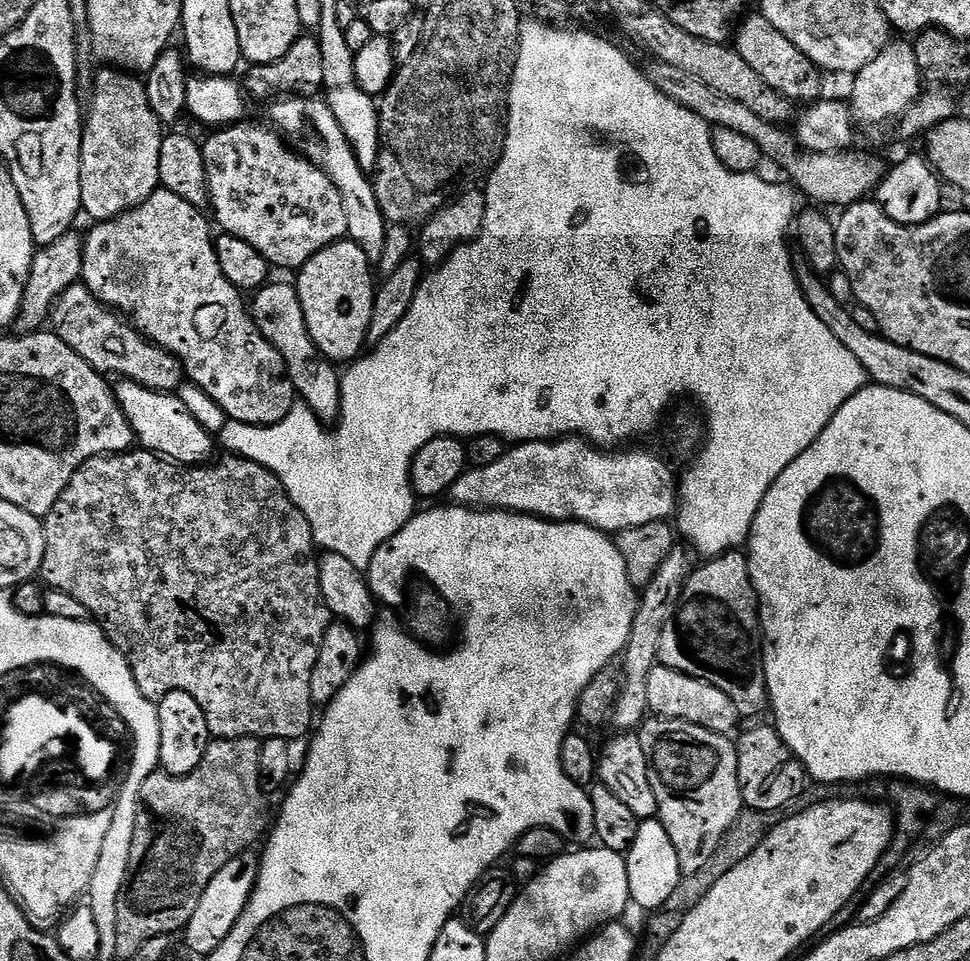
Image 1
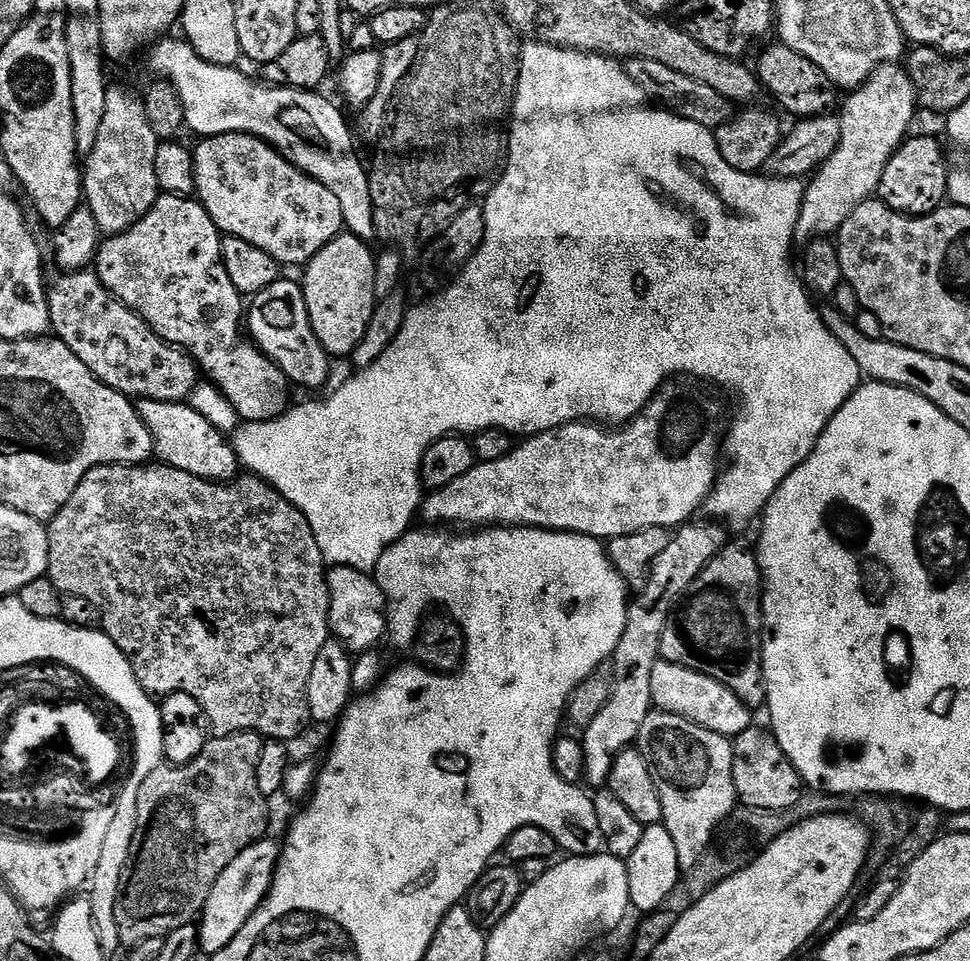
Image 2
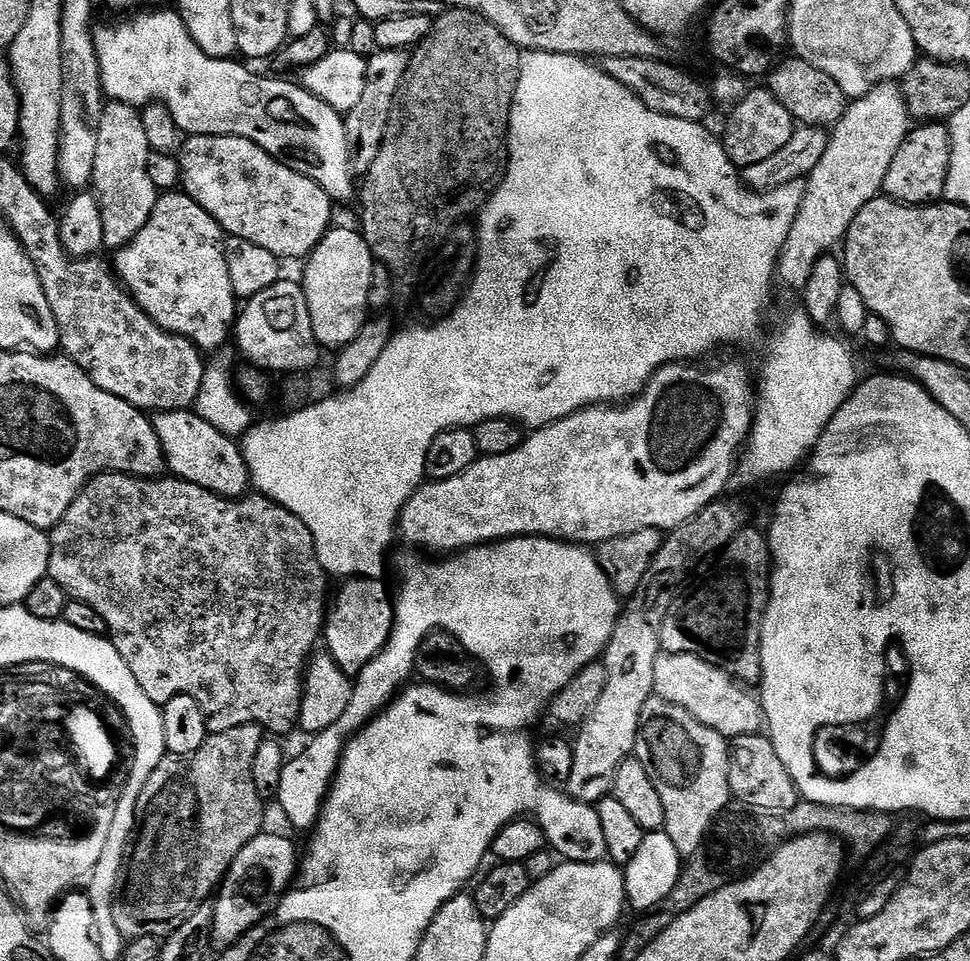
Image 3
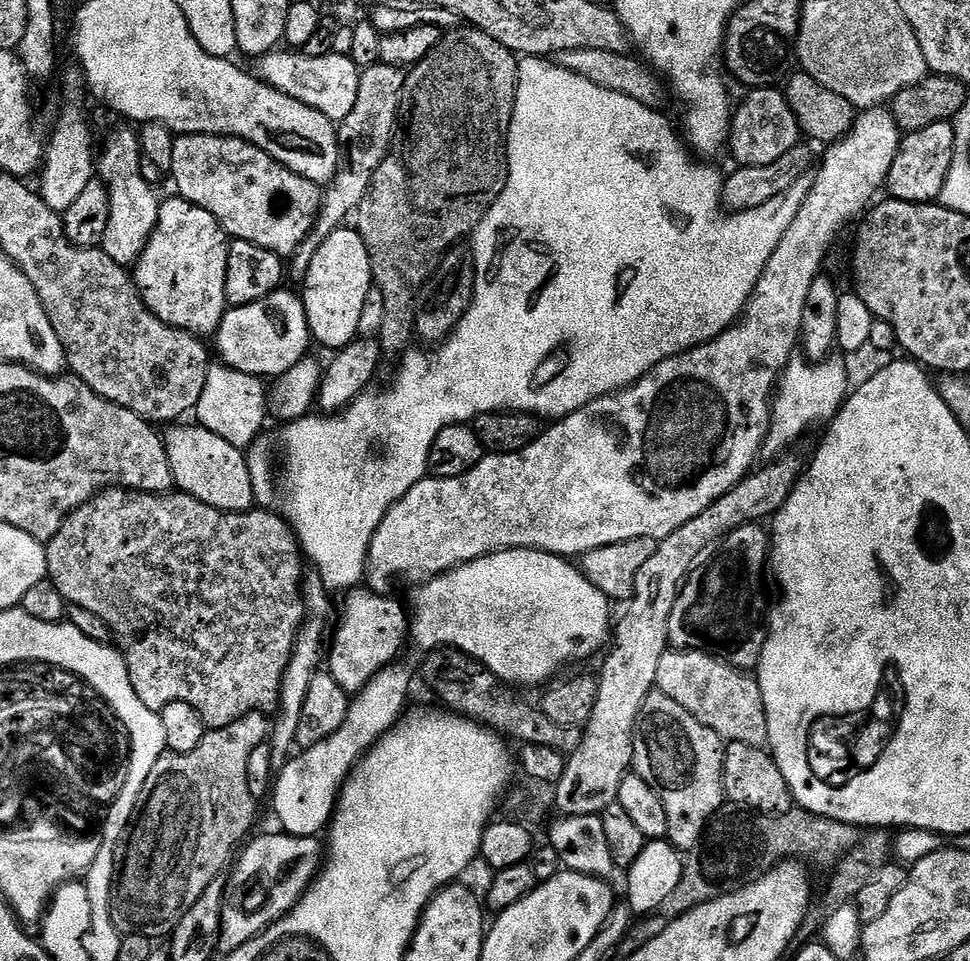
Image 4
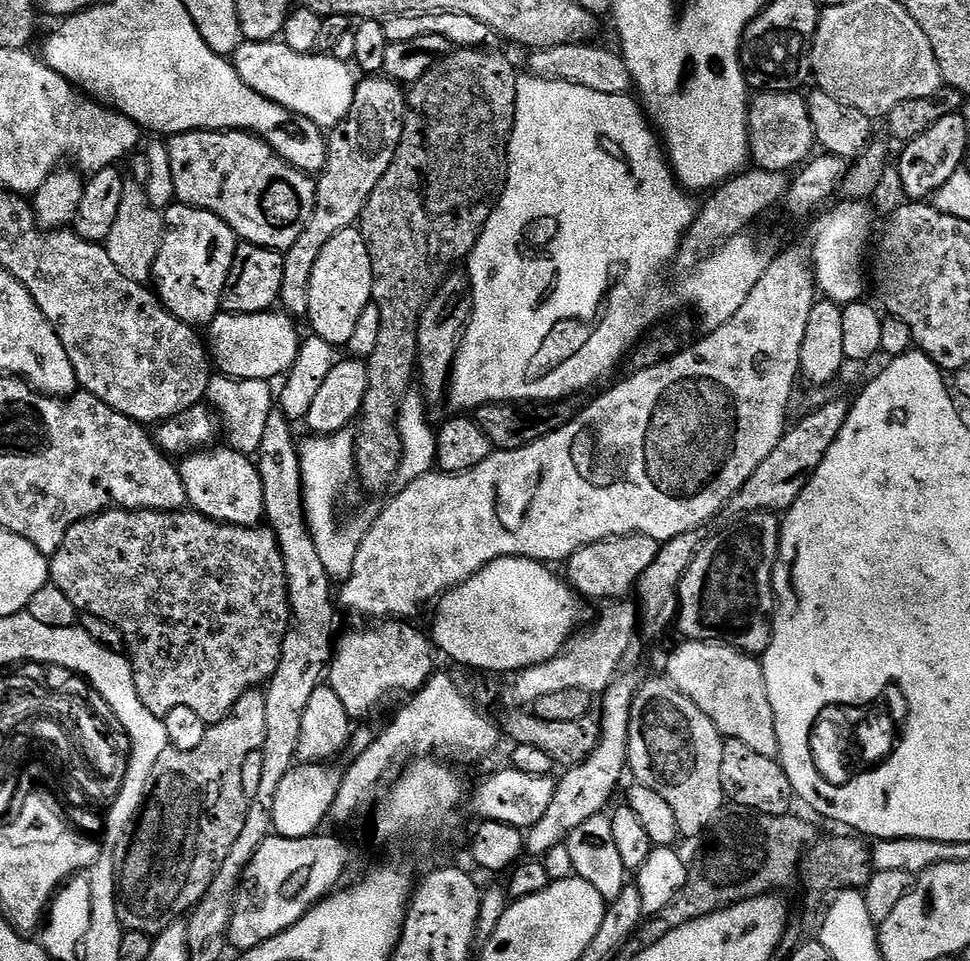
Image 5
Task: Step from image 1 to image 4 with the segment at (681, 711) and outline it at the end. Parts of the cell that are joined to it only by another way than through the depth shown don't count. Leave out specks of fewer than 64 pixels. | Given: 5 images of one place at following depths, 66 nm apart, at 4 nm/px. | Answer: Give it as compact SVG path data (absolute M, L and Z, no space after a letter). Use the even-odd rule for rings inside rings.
M699 650L665 652L662 662L658 662L656 688L662 694L666 694L666 698L674 698L674 702L678 702L678 706L686 706L686 710L690 710L690 714L694 714L694 718L698 718L698 722L702 722L702 726L714 730L714 734L718 734L721 741L728 744L745 744L755 748L764 748L767 745L766 706L762 702L759 680L755 675L726 663L719 656Z

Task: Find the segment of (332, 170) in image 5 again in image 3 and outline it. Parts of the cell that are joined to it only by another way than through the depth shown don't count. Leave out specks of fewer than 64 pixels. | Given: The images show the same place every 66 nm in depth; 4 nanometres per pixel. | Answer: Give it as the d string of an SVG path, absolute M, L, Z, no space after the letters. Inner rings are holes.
M380 49L379 52L367 59L366 87L362 90L361 101L358 102L353 111L345 115L344 119L352 167L357 173L367 173L368 168L378 156L382 139L386 136L390 114L393 112L394 98L397 97L398 88L409 68L410 60L411 53L407 49L398 51Z

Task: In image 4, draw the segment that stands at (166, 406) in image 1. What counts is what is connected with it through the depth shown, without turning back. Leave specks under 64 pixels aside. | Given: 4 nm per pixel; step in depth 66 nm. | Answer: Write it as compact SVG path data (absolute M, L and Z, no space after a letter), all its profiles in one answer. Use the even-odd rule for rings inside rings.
M176 422L169 428L172 429L163 433L164 449L170 458L172 479L179 491L188 496L196 497L208 506L214 506L215 509L222 509L224 512L249 511L255 505L253 478L250 476L247 455L243 449L232 446L226 440L199 424L186 426L184 422Z

